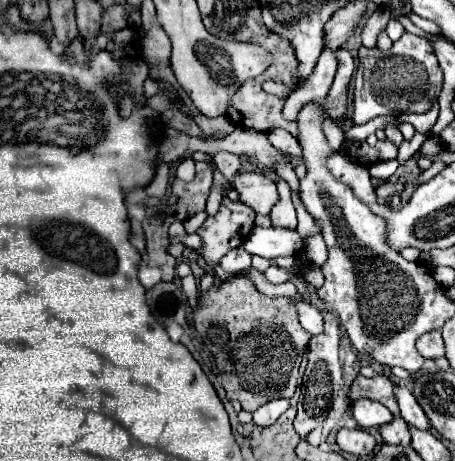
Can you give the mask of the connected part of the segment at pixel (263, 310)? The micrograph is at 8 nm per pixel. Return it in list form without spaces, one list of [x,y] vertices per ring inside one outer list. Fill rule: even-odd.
[[[234,276],[220,286],[212,286],[208,292],[200,294],[200,308],[194,312],[192,320],[202,336],[204,344],[216,358],[216,368],[222,376],[222,386],[228,400],[238,400],[246,412],[254,412],[260,404],[276,398],[292,398],[298,382],[298,368],[302,356],[308,348],[310,334],[300,326],[298,312],[292,300],[288,298],[268,298],[260,294],[252,280],[246,276]]]

